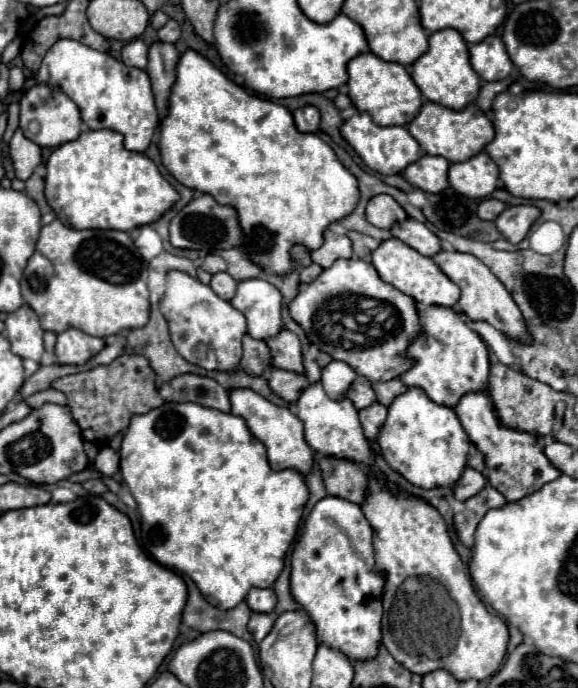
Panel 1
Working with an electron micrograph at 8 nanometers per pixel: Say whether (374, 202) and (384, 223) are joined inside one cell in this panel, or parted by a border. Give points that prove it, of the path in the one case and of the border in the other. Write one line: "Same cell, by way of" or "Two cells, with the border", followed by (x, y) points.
Same cell, by way of (374, 214)

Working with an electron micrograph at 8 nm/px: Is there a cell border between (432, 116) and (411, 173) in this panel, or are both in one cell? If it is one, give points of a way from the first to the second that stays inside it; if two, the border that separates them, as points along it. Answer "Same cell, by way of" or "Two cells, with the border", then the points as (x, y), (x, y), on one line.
Two cells, with the border (423, 153), (445, 157), (445, 159), (447, 159), (447, 161), (449, 161), (450, 164)

